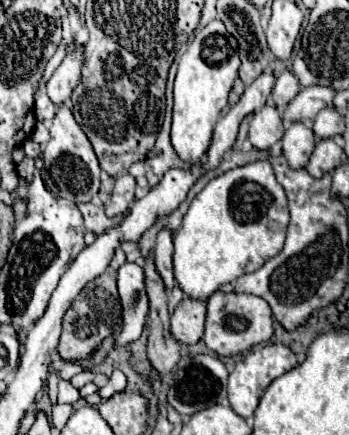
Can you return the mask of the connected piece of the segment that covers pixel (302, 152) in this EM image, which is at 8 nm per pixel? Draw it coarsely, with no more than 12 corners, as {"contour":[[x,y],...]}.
{"contour":[[292,123],[282,151],[292,169],[304,169],[316,147],[304,123]]}

